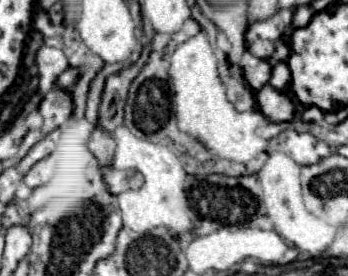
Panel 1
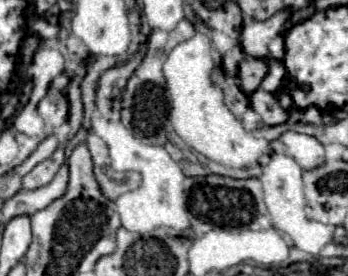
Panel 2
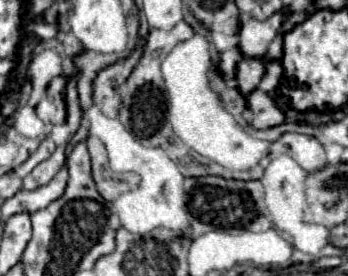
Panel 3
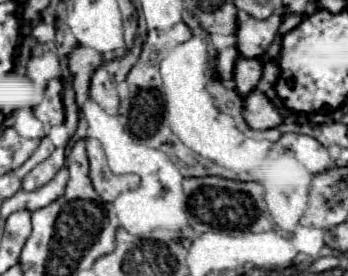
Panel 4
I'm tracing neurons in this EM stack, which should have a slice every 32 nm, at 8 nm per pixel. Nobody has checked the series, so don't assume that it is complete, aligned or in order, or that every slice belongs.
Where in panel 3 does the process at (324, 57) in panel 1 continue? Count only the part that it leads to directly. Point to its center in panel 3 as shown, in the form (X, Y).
(325, 58)

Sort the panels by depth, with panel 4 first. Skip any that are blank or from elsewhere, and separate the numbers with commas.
4, 3, 2, 1

